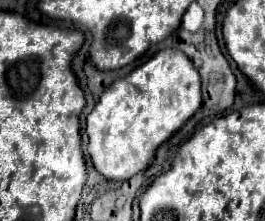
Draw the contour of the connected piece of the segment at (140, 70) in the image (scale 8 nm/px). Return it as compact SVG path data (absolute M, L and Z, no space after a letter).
M162 49L148 63L136 67L128 77L112 83L92 109L86 119L88 133L88 153L92 157L94 167L110 181L124 181L146 171L154 159L156 149L166 143L198 109L202 107L202 91L200 91L200 73L194 67L192 59L186 57L178 49Z

